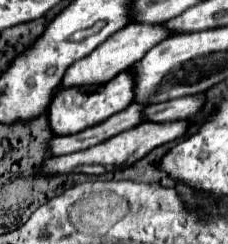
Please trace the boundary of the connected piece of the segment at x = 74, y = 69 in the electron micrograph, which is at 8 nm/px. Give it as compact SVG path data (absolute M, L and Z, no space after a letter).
M131 23L131 25L123 27L121 31L113 33L93 53L89 53L87 57L75 61L67 69L61 85L69 87L69 85L85 85L85 83L105 83L105 81L113 79L119 71L125 71L131 65L135 65L137 61L141 61L149 49L153 49L155 45L159 45L161 41L165 41L171 35L173 35L173 31L165 23Z

